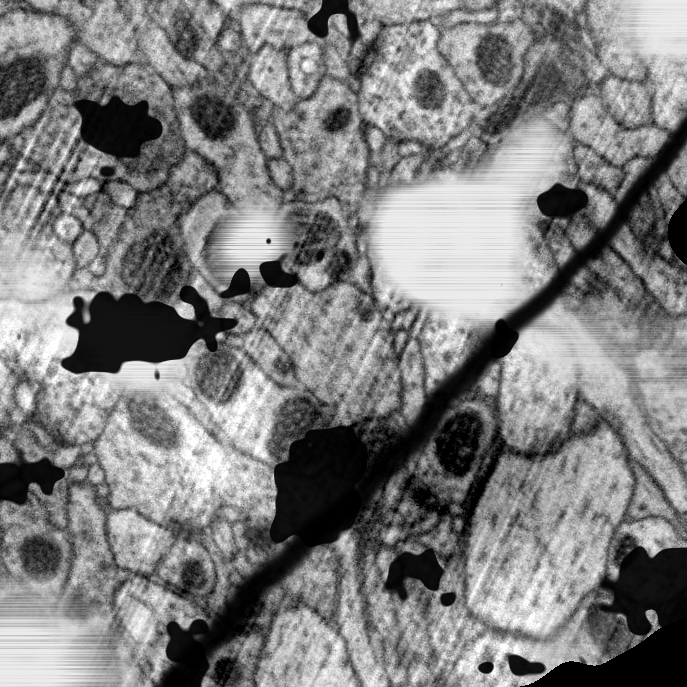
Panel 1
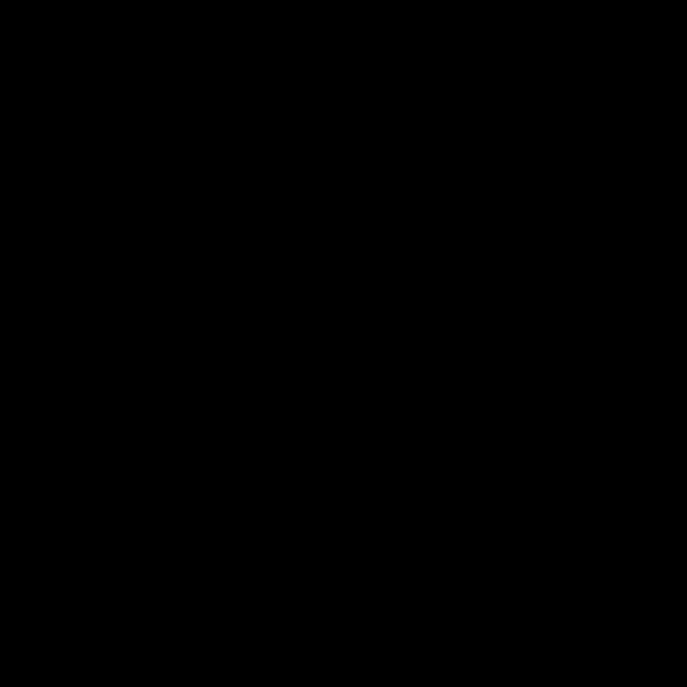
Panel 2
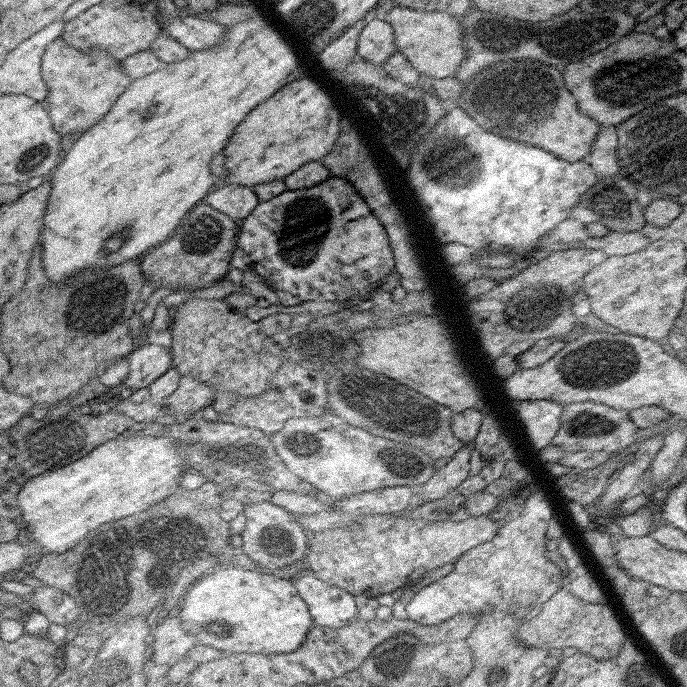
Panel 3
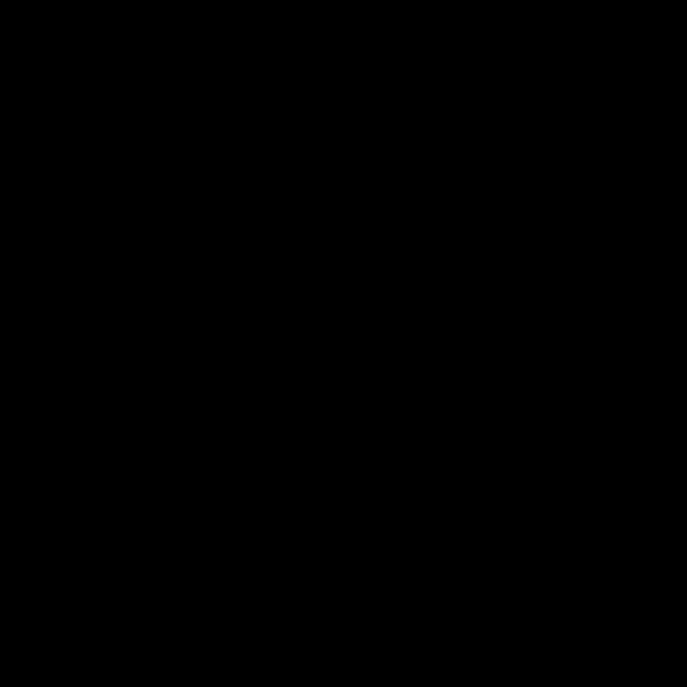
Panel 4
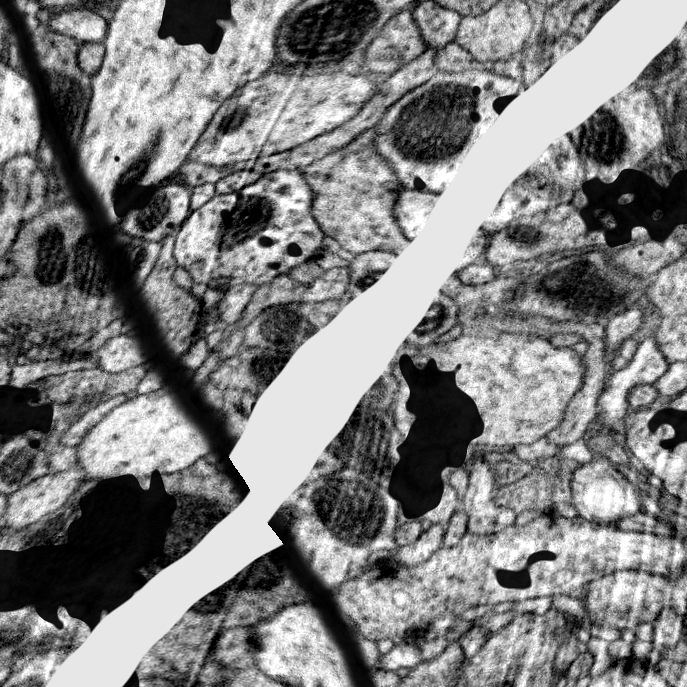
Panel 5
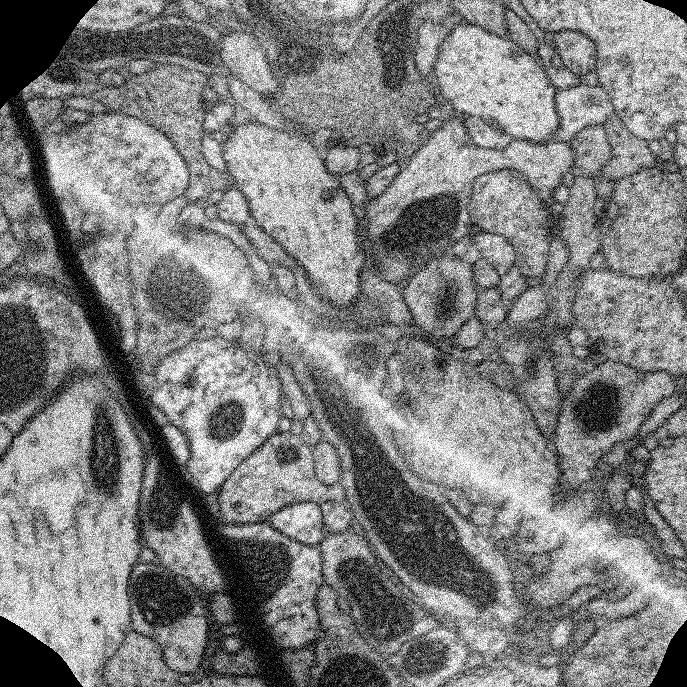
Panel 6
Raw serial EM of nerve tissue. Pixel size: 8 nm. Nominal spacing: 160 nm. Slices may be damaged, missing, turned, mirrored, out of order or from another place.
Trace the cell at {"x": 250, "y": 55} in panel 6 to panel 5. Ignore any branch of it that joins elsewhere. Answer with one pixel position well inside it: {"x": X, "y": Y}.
{"x": 30, "y": 503}

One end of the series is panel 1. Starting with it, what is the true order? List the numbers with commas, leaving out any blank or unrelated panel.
1, 3, 5, 6

